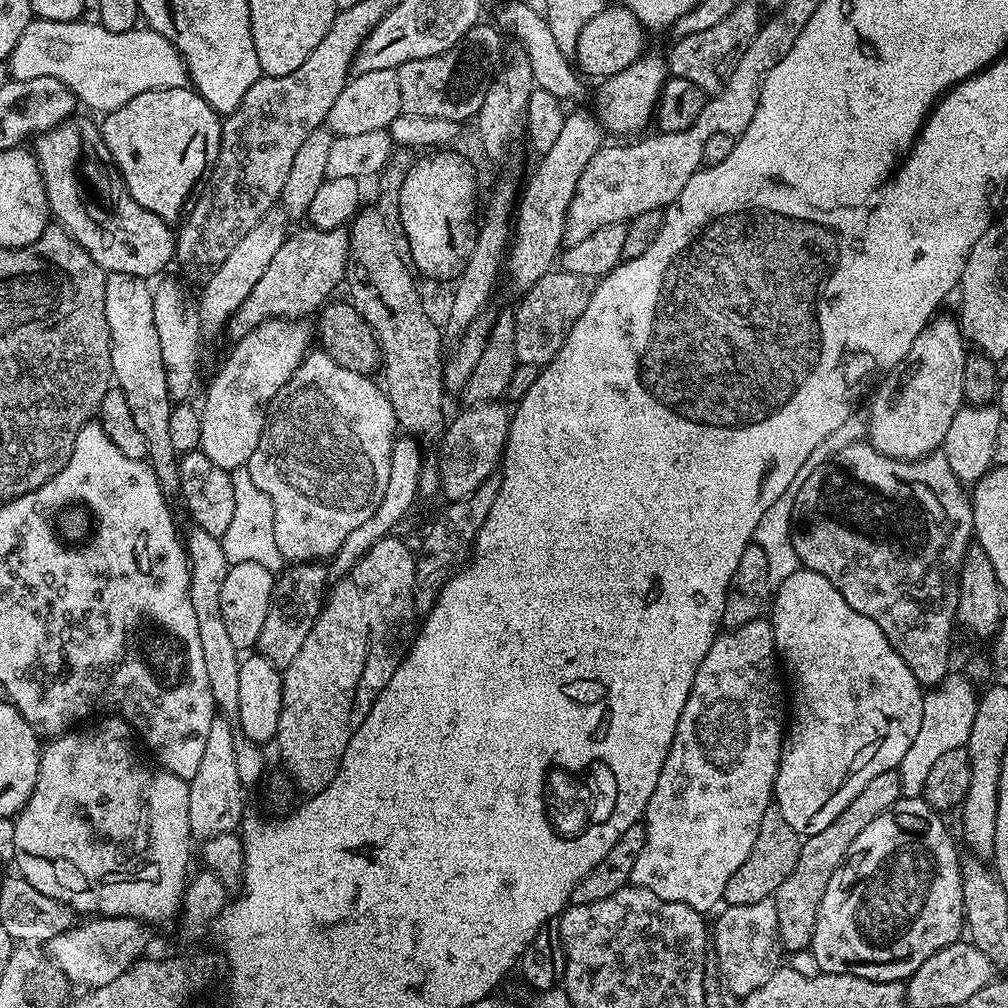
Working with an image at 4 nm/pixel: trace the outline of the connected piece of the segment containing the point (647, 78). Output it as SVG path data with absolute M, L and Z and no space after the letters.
M651 54L645 55L635 64L626 66L626 70L601 79L600 89L596 92L596 108L594 107L599 123L607 131L609 128L610 131L617 132L620 135L617 137L620 138L631 137L628 136L631 132L640 132L647 124L651 125L654 120L654 109L660 103L660 93L664 91L665 79L665 61Z

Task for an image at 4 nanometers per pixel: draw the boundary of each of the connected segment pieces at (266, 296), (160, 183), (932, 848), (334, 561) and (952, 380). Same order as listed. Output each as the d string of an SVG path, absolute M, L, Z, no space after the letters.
M311 226L295 232L278 246L278 254L270 258L270 266L266 266L262 278L254 282L250 298L238 306L228 321L227 335L239 338L267 320L307 317L307 312L312 314L323 308L331 292L339 284L341 287L348 271L348 232L343 227L327 232Z
M185 86L159 88L157 92L138 94L138 98L130 98L126 106L107 113L103 120L104 124L99 125L99 136L109 148L111 163L120 171L117 172L119 179L123 180L134 202L138 202L138 206L153 212L158 218L169 222L179 221L190 197L205 179L220 149L222 120L218 113L200 97L199 92Z
M903 797L897 804L890 806L890 810L886 810L886 814L878 814L878 818L874 818L874 822L870 822L870 826L866 826L866 830L862 830L862 834L858 834L858 838L854 838L854 846L850 846L848 857L840 865L834 878L830 878L830 886L826 886L826 894L822 894L822 906L818 906L818 922L814 926L814 938L810 951L814 954L814 958L818 958L821 973L846 974L883 984L904 982L909 976L915 974L918 966L922 966L922 962L926 962L926 958L930 958L938 950L961 939L966 928L962 874L960 873L962 855L960 856L961 849L958 844L958 849L956 849L956 844L952 841L952 836L948 833L944 820L945 817L928 805L923 798Z
M404 434L393 440L390 454L390 482L386 482L382 502L378 506L378 510L374 510L374 514L370 514L370 518L366 518L366 522L362 522L362 526L350 530L350 534L346 534L342 546L338 546L338 550L327 561L329 581L340 580L376 543L393 535L396 529L392 528L399 526L400 519L407 514L412 503L418 500L420 473L426 468L420 447L422 447L421 441L412 434Z
M937 314L929 320L918 338L906 350L906 358L897 368L883 377L876 397L870 402L869 432L867 439L882 454L892 460L906 460L915 462L923 456L933 455L943 445L946 430L950 430L950 422L954 422L954 414L965 403L964 399L964 371L968 361L969 349L964 349L966 338L960 332L960 322L955 315L943 316Z

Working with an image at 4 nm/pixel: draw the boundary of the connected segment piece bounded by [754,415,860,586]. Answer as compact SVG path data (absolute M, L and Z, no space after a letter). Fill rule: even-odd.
M850 415L849 418L846 418L846 420L842 422L841 426L838 426L837 430L834 430L833 434L830 434L829 437L824 438L822 442L818 442L818 445L814 446L813 453L806 458L806 461L802 462L801 468L795 474L794 482L786 488L782 497L778 498L777 501L762 514L761 521L758 522L758 526L756 527L754 540L755 543L764 548L764 552L766 552L769 580L774 586L796 573L800 567L797 551L793 546L792 529L794 526L797 498L798 494L801 493L802 486L806 484L806 480L814 474L814 471L818 470L818 467L829 463L832 459L841 455L850 445L854 445L855 443L852 440L852 436L856 436L856 432L860 432L860 420L852 420L852 415Z

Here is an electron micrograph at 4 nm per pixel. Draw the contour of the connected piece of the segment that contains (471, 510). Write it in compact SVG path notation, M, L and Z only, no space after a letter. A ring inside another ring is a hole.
M492 473L490 478L482 484L465 500L453 500L447 503L446 507L431 524L426 536L416 554L415 564L415 608L417 613L427 614L433 608L436 596L443 587L445 581L469 559L475 545L478 530L486 520L494 499L501 489L502 474Z

